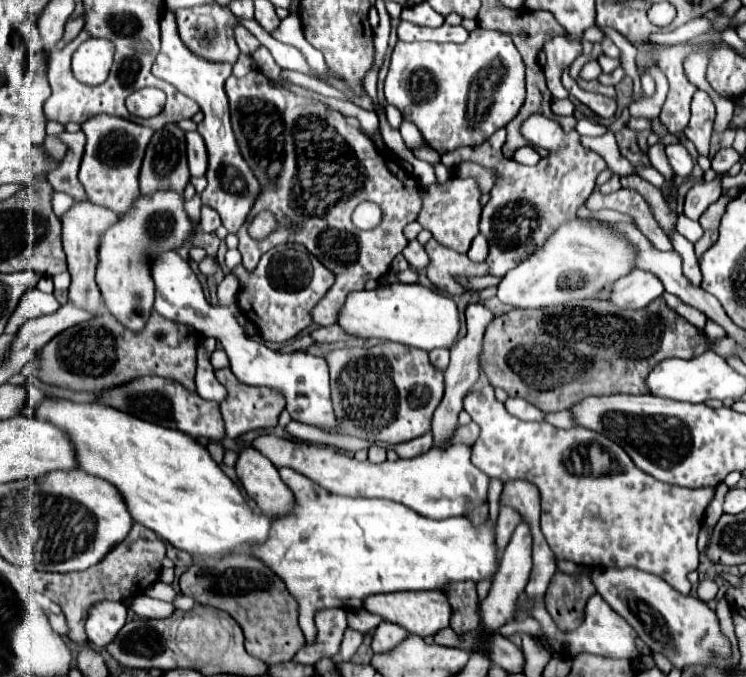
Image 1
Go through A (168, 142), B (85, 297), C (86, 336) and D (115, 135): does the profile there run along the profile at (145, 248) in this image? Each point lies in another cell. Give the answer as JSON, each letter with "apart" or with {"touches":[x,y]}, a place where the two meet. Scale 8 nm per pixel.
{"A":{"touches":[162,189]},"B":{"touches":[97,262]},"C":{"touches":[126,326]},"D":{"touches":[131,204]}}

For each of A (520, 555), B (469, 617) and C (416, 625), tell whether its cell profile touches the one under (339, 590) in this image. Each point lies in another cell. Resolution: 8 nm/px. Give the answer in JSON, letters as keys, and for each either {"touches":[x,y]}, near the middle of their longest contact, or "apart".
{"A":{"touches":[498,567]},"B":{"touches":[459,582]},"C":{"touches":[399,591]}}

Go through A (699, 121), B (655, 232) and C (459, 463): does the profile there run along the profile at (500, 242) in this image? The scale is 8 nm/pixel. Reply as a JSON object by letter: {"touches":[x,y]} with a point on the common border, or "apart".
{"A":"apart","B":{"touches":[590,195]},"C":"apart"}

